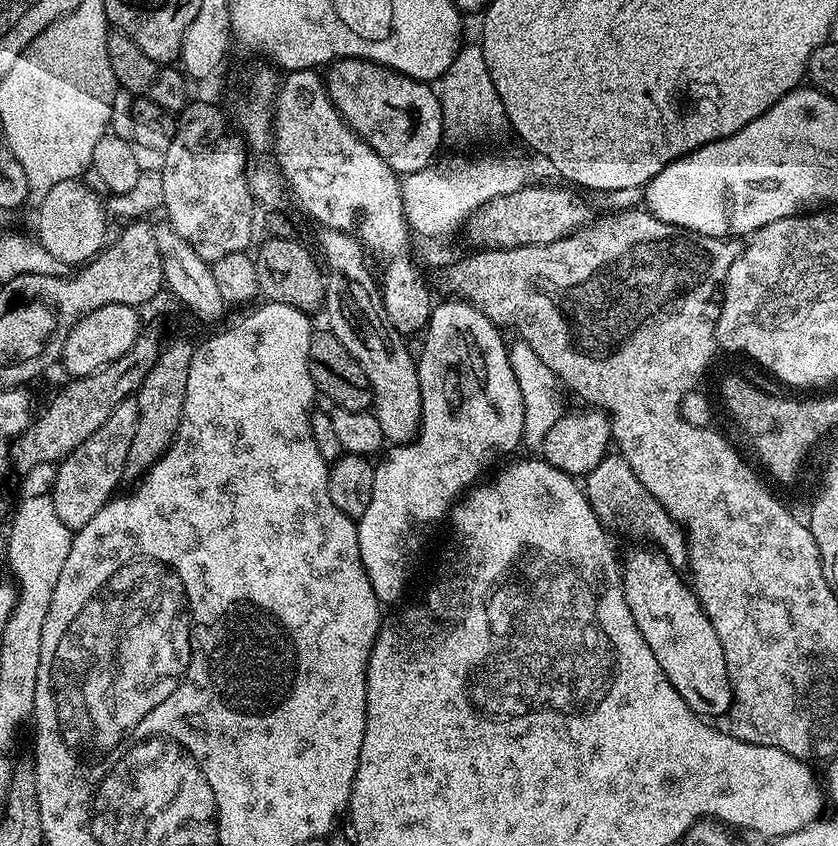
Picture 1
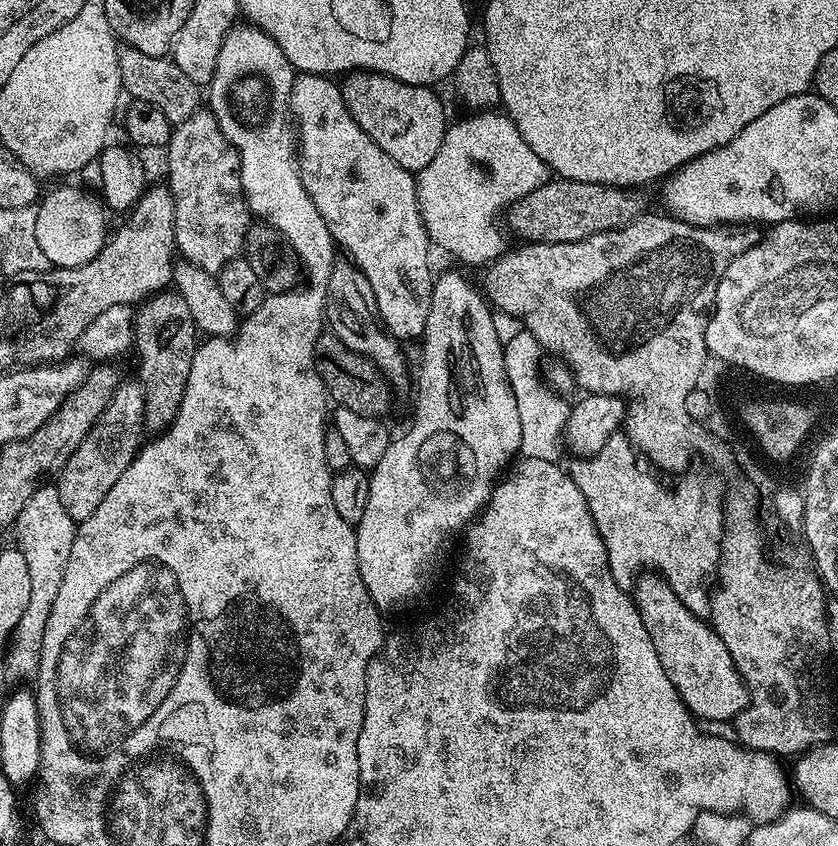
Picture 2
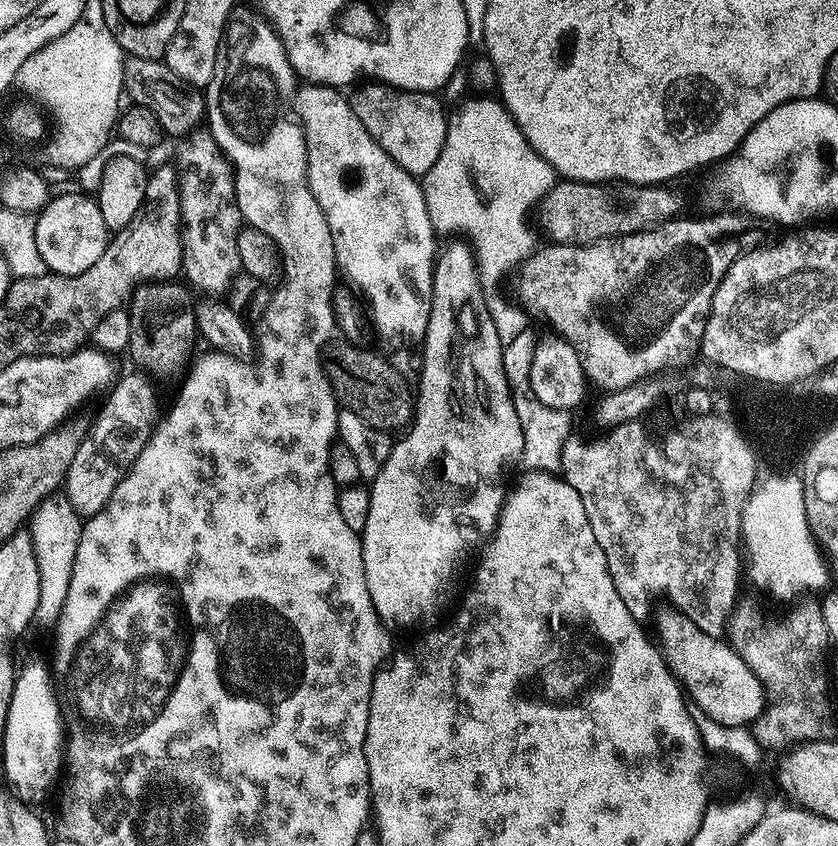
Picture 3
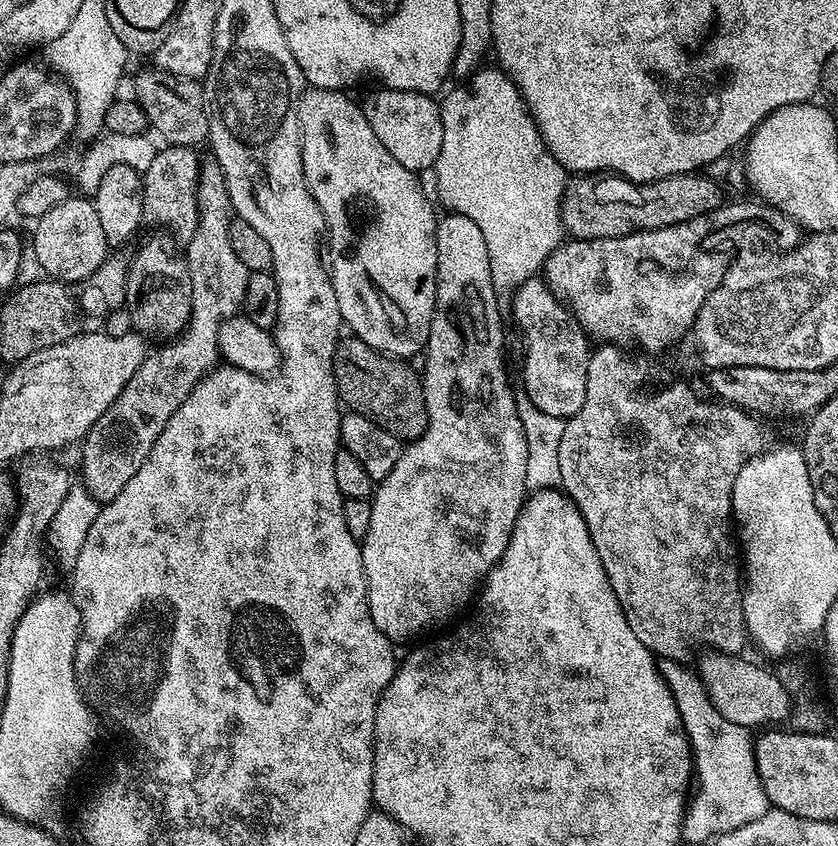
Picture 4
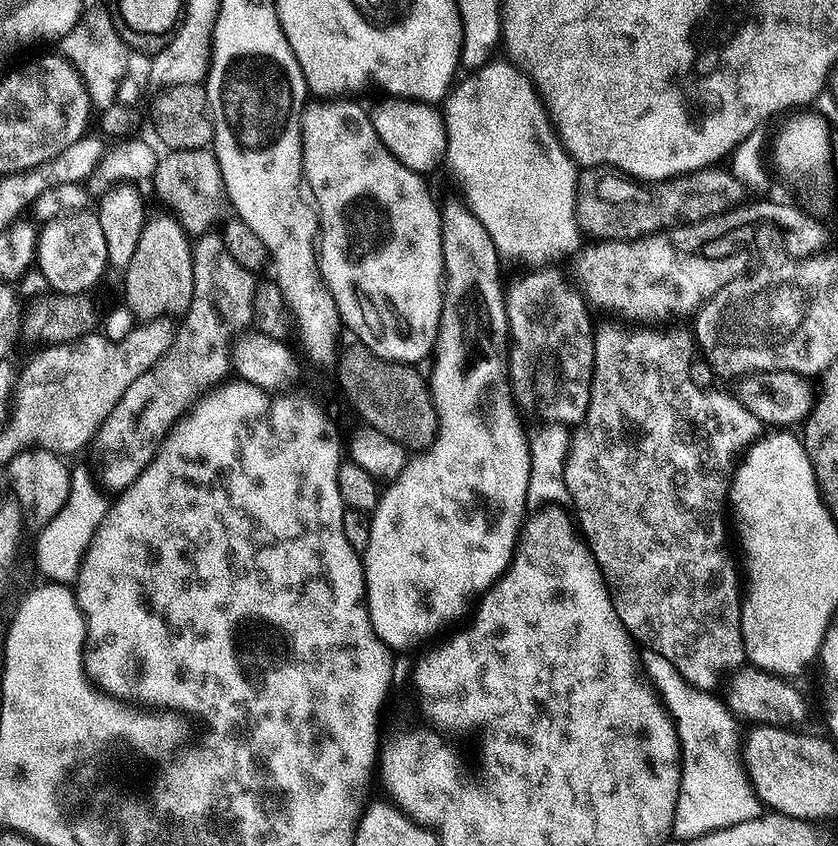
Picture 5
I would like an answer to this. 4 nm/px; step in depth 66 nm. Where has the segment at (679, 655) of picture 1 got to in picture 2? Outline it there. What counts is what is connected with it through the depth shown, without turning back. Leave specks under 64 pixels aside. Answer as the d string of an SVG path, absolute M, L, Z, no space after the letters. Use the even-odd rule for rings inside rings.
M656 574L643 575L637 581L634 589L636 608L640 611L642 622L654 642L654 650L658 650L658 662L662 662L662 670L674 682L678 694L684 700L693 716L704 720L728 720L735 721L736 717L748 707L750 703L750 689L745 684L743 677L736 670L736 663L730 658L730 650L722 642L722 638L716 632L707 619L695 616L674 594L667 580Z

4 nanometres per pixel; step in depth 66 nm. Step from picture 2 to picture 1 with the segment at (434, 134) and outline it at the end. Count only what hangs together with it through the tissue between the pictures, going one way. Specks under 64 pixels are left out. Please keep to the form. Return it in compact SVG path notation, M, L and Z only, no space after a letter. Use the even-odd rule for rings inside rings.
M333 60L327 65L323 82L338 114L342 114L342 118L353 132L358 133L393 172L397 174L417 172L429 167L437 159L435 156L440 148L440 140L445 139L444 115L437 89L431 83L404 76L392 68L369 60Z

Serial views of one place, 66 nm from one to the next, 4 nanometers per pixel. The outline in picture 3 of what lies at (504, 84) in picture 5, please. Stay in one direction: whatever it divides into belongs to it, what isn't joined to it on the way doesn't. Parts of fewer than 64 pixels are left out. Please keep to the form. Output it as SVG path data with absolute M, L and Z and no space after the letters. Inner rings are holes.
M492 94L480 95L484 96L464 100L456 109L448 112L448 129L442 154L438 154L438 162L434 162L434 166L430 166L430 170L422 178L422 187L426 210L437 233L463 234L470 241L476 254L476 267L480 269L480 285L496 291L494 294L484 294L484 297L490 318L494 318L494 330L498 330L500 343L506 345L517 334L529 331L530 324L529 313L515 299L512 301L510 297L503 296L502 282L512 271L513 275L536 251L538 241L535 230L528 225L528 215L531 214L532 207L536 208L555 187L558 177L550 162L539 156L524 137L504 101L495 95L488 96Z

